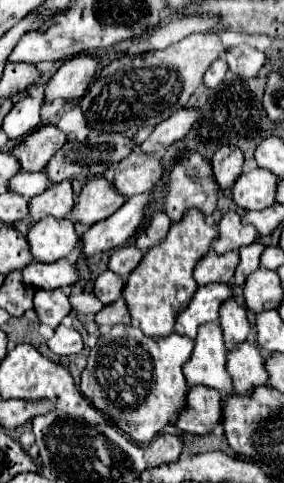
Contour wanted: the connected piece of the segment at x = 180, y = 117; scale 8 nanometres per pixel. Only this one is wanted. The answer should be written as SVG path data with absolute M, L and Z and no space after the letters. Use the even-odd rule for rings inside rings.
M180 109L180 111L172 113L170 119L156 125L154 133L140 145L140 149L144 153L162 155L172 143L184 139L198 119L200 119L198 109Z

